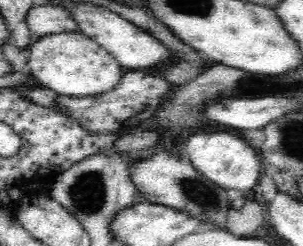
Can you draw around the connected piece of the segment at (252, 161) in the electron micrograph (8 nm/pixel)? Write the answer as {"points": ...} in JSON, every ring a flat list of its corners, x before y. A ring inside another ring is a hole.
{"points":[[194,133,184,144,185,156,206,179,226,189,251,190,258,182,260,165,252,147,230,133]]}

